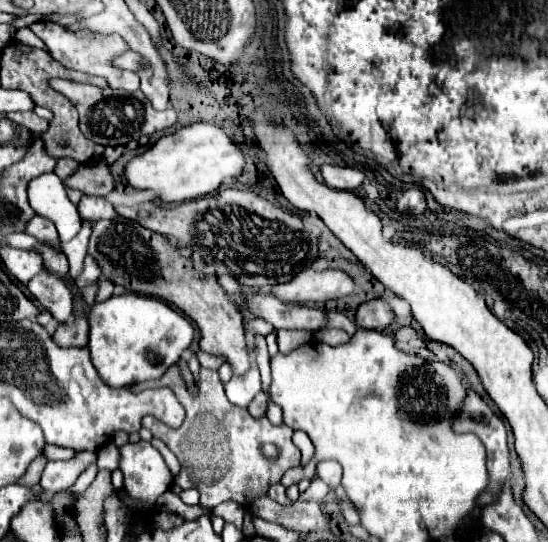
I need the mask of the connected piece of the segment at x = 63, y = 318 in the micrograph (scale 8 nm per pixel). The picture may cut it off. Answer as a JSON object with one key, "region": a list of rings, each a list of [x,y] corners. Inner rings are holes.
{"region":[[[41,270],[27,282],[29,292],[37,298],[37,302],[47,308],[57,322],[67,322],[71,318],[71,292],[65,280],[49,270]]]}

